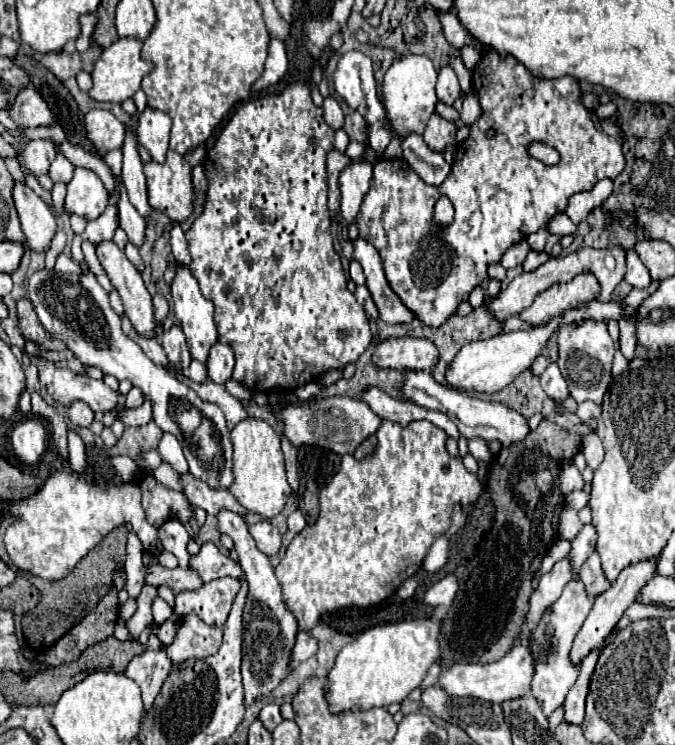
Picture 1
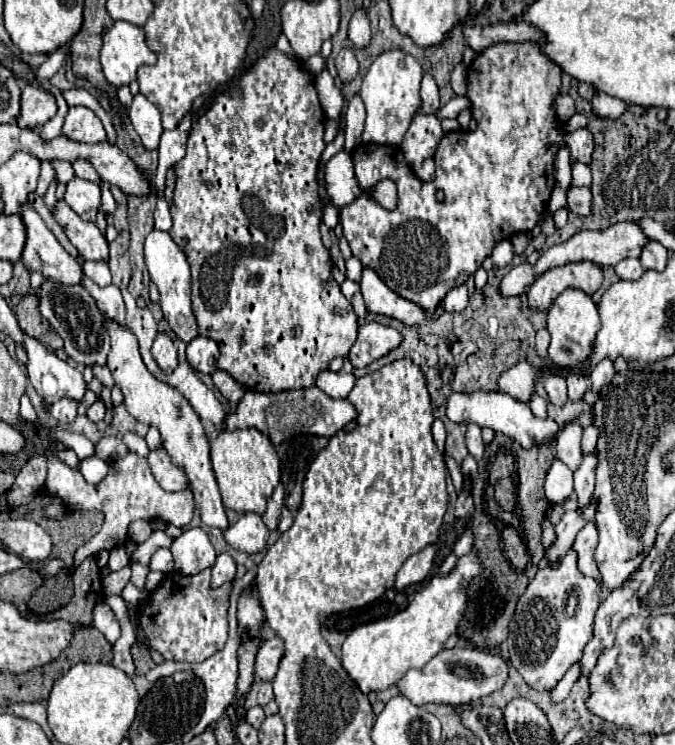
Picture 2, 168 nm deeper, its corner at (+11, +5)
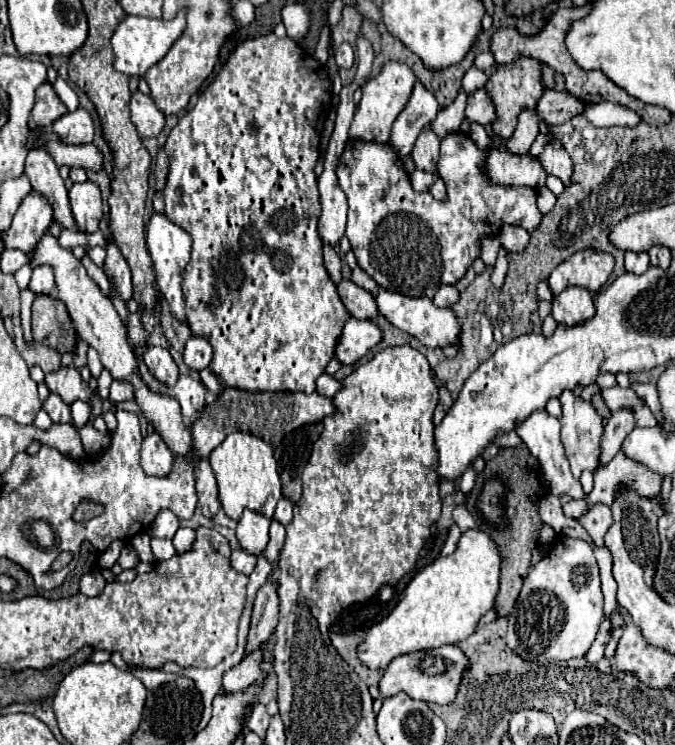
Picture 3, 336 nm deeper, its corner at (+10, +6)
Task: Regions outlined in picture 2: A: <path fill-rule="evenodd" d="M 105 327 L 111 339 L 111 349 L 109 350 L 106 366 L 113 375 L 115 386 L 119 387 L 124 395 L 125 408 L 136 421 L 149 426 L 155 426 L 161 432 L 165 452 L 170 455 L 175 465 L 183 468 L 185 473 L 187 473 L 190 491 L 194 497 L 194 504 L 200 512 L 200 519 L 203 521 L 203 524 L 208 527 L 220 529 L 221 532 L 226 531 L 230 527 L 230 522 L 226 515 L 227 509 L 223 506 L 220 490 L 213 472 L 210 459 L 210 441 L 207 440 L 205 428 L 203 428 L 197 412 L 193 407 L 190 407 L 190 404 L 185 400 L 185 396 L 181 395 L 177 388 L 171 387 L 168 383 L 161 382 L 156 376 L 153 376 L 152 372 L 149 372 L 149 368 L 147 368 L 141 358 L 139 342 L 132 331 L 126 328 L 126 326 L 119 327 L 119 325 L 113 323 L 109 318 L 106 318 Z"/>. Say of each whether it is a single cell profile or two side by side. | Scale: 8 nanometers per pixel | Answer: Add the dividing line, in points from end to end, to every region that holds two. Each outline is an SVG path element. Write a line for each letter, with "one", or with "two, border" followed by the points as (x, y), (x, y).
A: one

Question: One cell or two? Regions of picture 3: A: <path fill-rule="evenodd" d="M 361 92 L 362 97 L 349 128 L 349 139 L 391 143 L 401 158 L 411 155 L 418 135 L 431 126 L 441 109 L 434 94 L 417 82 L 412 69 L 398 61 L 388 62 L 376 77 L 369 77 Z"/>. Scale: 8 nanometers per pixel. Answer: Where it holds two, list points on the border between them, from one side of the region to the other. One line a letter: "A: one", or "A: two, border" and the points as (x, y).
A: two, border (416, 81), (405, 105), (390, 126), (389, 142)

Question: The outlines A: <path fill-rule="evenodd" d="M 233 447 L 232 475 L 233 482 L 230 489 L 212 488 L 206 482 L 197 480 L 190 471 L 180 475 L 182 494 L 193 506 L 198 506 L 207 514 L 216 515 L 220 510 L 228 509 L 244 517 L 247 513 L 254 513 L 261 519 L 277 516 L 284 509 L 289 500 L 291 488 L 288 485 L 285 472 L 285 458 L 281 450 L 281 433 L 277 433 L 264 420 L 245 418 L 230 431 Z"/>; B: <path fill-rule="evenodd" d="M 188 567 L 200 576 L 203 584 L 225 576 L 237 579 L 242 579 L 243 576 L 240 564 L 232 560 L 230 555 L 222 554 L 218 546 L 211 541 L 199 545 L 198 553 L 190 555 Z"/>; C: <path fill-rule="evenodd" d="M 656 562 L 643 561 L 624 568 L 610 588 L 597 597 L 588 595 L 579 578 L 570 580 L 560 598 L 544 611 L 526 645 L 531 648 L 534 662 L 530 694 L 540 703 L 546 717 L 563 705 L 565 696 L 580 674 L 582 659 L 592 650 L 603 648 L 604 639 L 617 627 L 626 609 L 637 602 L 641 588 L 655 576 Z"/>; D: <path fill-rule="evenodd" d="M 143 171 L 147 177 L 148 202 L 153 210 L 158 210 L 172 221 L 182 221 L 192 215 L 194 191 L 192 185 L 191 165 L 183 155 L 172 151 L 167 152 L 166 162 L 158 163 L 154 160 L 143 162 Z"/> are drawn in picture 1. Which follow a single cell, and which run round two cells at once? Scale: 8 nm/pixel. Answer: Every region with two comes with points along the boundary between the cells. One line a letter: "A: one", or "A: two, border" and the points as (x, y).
A: two, border (229, 489), (237, 501), (247, 512)
B: one
C: two, border (595, 597), (570, 648), (569, 657), (574, 662), (580, 663)
D: one

